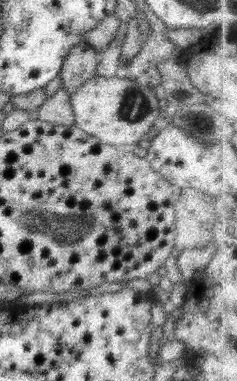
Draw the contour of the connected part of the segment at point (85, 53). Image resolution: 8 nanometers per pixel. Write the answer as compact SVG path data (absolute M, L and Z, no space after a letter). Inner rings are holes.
M86 40L77 44L68 51L62 63L59 78L62 79L62 88L69 95L74 94L84 82L96 75L99 54L90 46Z

